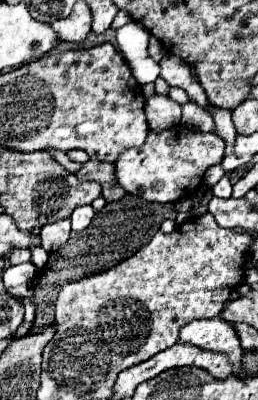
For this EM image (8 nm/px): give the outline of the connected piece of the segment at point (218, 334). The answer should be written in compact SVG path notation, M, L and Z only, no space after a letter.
M210 318L210 320L192 320L180 330L180 342L192 342L198 348L224 352L232 360L232 366L242 372L242 346L236 334L234 324L226 322L224 318Z

